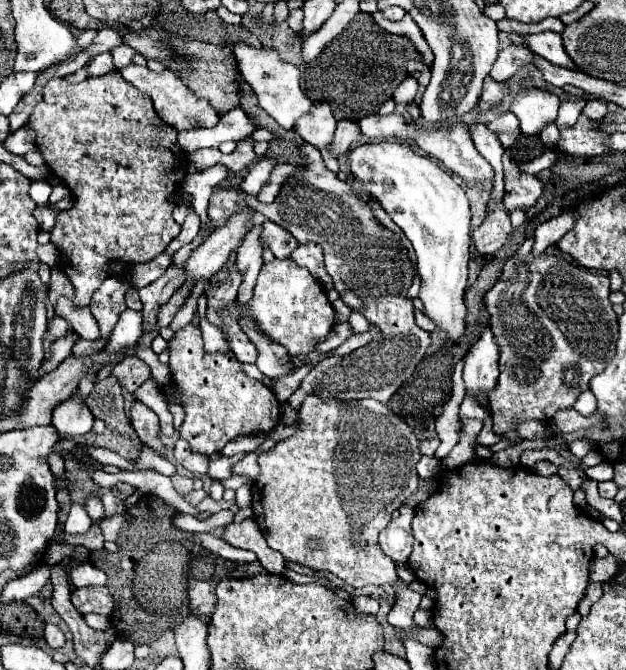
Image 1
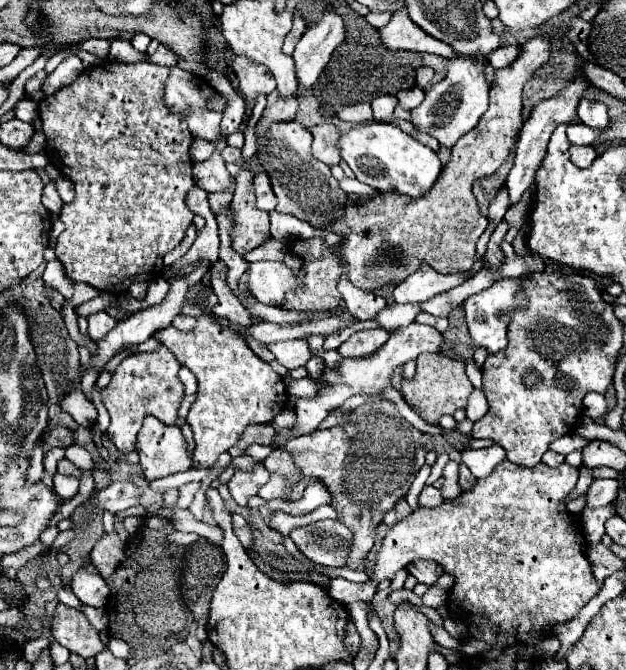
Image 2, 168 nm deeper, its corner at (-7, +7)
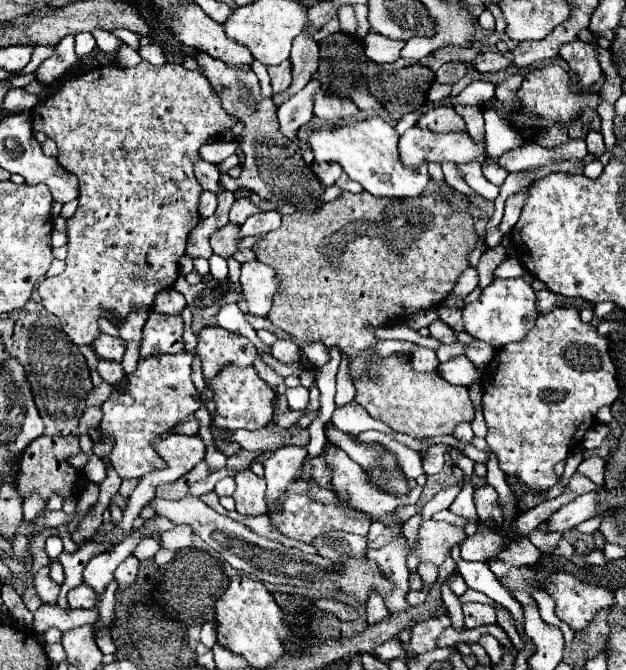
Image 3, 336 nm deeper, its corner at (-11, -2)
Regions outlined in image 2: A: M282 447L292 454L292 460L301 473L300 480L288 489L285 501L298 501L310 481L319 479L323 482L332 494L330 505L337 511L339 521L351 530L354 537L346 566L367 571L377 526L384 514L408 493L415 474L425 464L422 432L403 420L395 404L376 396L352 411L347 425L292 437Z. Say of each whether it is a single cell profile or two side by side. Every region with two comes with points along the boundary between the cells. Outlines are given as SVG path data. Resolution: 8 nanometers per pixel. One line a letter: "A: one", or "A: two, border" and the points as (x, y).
A: one

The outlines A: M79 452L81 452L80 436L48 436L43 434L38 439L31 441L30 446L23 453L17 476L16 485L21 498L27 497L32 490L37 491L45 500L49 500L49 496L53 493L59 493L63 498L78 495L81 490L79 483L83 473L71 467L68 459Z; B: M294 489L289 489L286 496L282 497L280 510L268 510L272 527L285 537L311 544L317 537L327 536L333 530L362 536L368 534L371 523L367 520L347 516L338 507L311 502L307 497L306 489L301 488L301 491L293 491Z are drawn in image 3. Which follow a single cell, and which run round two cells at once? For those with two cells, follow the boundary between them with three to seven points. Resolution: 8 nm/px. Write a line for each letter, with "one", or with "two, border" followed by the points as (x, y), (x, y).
A: one
B: one

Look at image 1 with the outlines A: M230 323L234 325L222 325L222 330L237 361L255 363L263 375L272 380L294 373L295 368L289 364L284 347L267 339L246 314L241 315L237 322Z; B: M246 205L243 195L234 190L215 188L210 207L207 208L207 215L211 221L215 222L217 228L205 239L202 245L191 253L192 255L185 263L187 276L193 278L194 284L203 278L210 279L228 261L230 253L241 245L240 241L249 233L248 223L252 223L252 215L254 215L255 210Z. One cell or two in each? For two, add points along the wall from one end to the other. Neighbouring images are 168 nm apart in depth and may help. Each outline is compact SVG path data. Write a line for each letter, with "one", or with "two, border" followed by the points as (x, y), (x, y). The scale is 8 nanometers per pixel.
A: two, border (237, 322), (241, 330), (255, 345), (258, 353), (255, 362)
B: two, border (245, 205), (226, 222), (217, 226)

